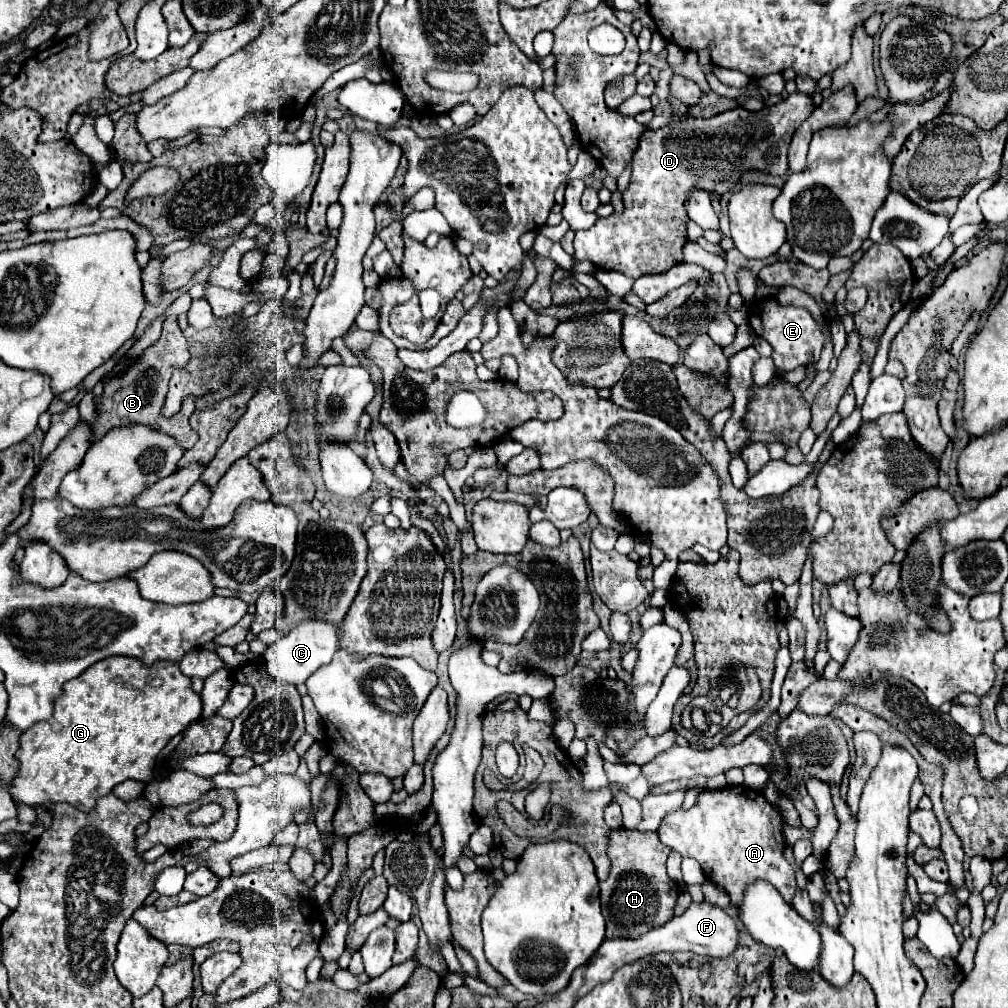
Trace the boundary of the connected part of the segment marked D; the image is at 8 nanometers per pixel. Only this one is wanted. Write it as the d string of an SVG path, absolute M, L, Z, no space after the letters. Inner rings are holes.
M795 92L779 104L765 106L761 112L749 112L741 106L721 112L713 118L685 118L681 122L669 122L663 128L647 130L639 136L637 150L633 152L633 174L627 190L623 192L625 210L607 218L597 218L589 230L575 232L575 254L579 260L589 260L601 270L615 270L633 280L647 274L663 274L675 264L683 262L683 246L687 242L687 200L691 190L713 192L719 198L739 186L741 176L749 170L757 170L769 176L783 176L787 172L787 150L795 130L813 112L813 102L807 94Z

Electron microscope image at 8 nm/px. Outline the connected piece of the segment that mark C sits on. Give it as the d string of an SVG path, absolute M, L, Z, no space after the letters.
M307 620L303 624L297 624L289 634L279 638L275 644L267 646L267 652L263 654L267 672L283 684L303 684L317 668L331 662L333 654L339 650L339 636L337 628L333 624L323 624L315 620Z

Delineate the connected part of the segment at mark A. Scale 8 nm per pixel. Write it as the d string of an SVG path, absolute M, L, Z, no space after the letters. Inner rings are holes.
M727 786L701 792L695 806L689 810L679 808L669 812L661 820L657 834L665 846L677 850L681 856L695 858L705 876L719 888L725 888L731 904L739 904L743 888L755 880L771 882L781 896L791 902L797 884L795 872L783 856L783 824L779 810L769 804L761 792L755 792L749 786Z

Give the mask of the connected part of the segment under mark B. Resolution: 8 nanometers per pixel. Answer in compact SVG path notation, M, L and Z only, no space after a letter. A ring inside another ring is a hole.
M167 316L163 322L161 338L153 346L149 346L143 352L143 356L123 376L105 382L99 404L95 406L99 420L89 422L91 432L93 432L93 442L103 438L111 428L129 426L129 424L145 424L153 430L161 430L163 434L173 436L183 450L191 448L191 444L195 444L195 432L191 432L189 416L195 410L195 398L185 400L181 412L175 414L173 418L163 418L161 414L161 406L167 396L167 386L171 378L171 368L183 366L187 360L189 360L189 346L187 346L183 332L177 326L177 316Z

